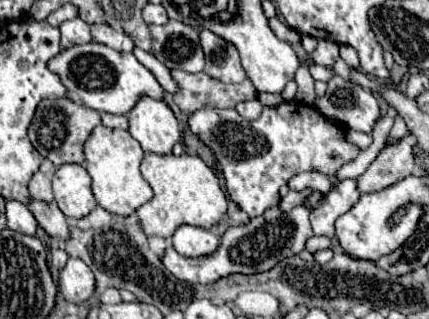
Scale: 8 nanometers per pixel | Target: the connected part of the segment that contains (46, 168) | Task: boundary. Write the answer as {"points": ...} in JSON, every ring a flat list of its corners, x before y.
{"points":[[48,159,40,165,40,171,38,171,38,173,32,177,32,181,30,181,30,195,32,195,34,201,44,201,44,203,48,203,48,201,54,199,54,197,52,197,52,189,50,189,50,179,52,179,54,171,56,171,56,167,54,167,54,163,48,161]]}

